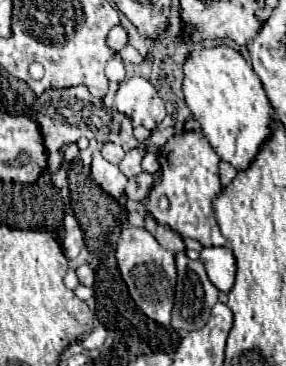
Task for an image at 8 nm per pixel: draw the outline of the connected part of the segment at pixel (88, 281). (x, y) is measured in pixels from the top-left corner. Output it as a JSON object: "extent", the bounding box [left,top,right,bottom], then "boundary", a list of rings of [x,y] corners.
{"extent":[76,264,94,286],"boundary":[[[82,264],[76,268],[76,276],[84,286],[92,286],[94,284],[94,270],[88,264]]]}

